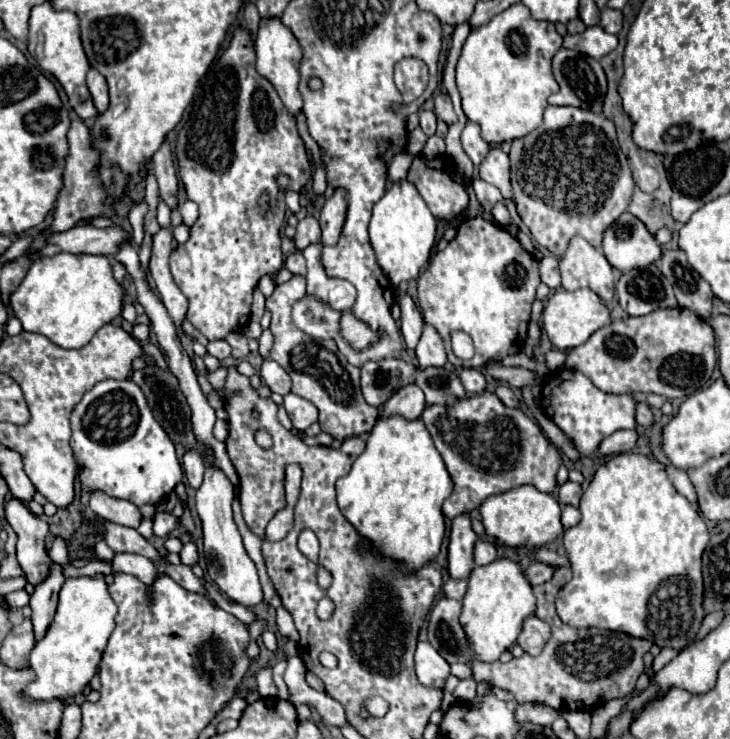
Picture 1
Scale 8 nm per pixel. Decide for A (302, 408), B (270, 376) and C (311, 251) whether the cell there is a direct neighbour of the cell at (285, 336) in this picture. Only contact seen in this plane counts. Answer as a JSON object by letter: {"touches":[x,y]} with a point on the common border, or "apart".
{"A":{"touches":[309,401]},"B":{"touches":[284,370]},"C":{"touches":[306,285]}}

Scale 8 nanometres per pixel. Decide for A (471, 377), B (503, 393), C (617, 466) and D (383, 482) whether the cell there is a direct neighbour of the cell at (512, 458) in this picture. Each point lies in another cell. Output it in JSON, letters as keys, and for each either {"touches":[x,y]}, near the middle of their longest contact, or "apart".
{"A":{"touches":[478,392]},"B":{"touches":[504,403]},"C":"apart","D":{"touches":[443,463]}}

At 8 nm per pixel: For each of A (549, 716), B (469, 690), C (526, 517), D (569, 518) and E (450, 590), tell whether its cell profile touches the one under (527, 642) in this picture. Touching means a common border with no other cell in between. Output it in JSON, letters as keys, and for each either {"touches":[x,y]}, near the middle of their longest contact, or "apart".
{"A":"apart","B":"apart","C":"apart","D":"apart","E":"apart"}

